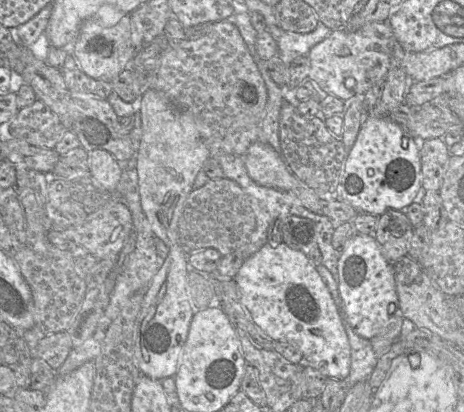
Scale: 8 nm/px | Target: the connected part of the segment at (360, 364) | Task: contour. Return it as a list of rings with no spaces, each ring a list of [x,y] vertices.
[[[345,319],[344,328],[349,340],[351,350],[350,371],[345,382],[346,388],[349,389],[354,384],[367,381],[372,373],[378,356],[374,353],[371,342],[357,335]]]

